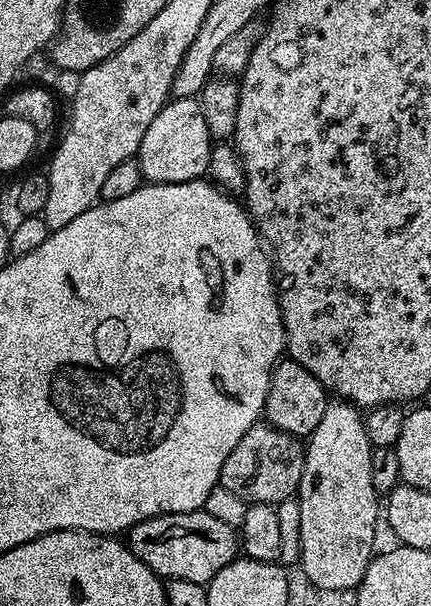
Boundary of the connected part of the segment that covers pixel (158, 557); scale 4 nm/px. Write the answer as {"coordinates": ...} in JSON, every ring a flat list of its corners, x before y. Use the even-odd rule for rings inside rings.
{"coordinates":[[202,509,180,514,157,514,139,522,126,535,125,545,137,560,141,560,141,564,164,580,176,578,206,584,221,572,221,568,225,568,225,564,235,559,241,542,236,527,217,520,217,516,209,516,209,512]]}

